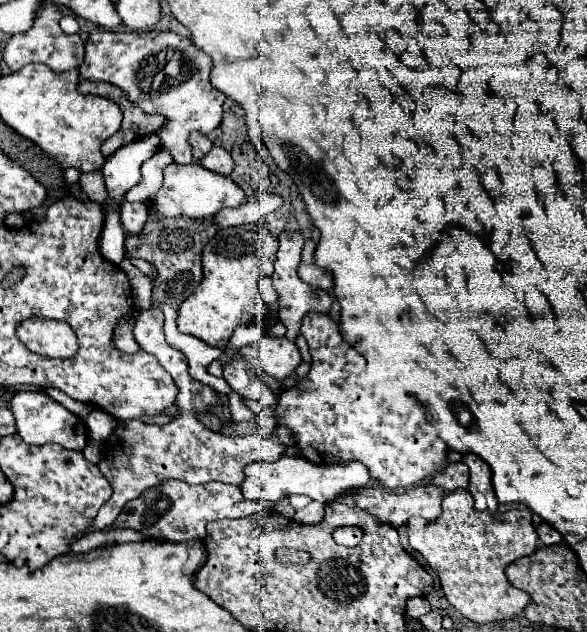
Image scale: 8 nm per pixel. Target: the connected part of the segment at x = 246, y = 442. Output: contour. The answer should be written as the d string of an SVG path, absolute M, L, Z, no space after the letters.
M153 306L151 310L137 314L133 334L135 334L139 348L153 354L159 360L159 364L173 376L173 380L179 388L179 394L177 394L179 416L175 416L171 422L167 422L163 426L143 424L143 422L135 422L135 420L125 420L125 422L119 420L119 424L115 428L115 444L117 446L113 450L113 436L111 436L111 440L107 440L107 444L105 444L103 460L99 462L101 472L113 486L113 496L103 504L99 514L91 520L91 528L95 528L95 530L103 530L103 528L111 526L129 500L141 496L149 486L157 486L159 482L163 482L167 478L179 478L179 480L185 480L187 484L191 484L191 480L195 480L195 484L207 484L207 482L219 480L225 484L240 486L243 481L243 468L253 462L247 456L243 456L243 452L259 450L259 454L263 454L261 450L267 450L265 442L257 442L259 436L227 438L219 432L209 430L207 426L203 426L197 420L199 410L207 410L213 404L221 402L219 394L211 386L207 386L199 380L193 380L189 376L189 366L187 366L185 356L181 352L173 350L165 340L163 312L159 312L159 308Z

